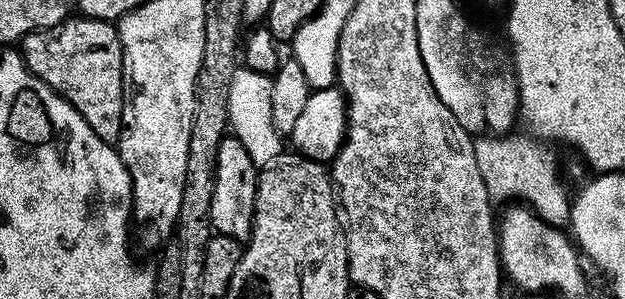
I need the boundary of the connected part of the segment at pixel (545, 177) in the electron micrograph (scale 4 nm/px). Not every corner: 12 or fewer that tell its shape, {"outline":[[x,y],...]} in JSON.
{"outline":[[475,139],[491,201],[570,219],[554,152],[538,140]]}

